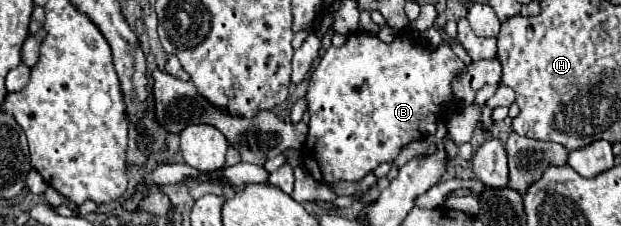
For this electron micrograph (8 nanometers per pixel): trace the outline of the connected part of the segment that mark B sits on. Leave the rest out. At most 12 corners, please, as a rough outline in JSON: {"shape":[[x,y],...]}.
{"shape":[[355,32],[309,80],[305,168],[361,180],[435,132],[465,64]]}

